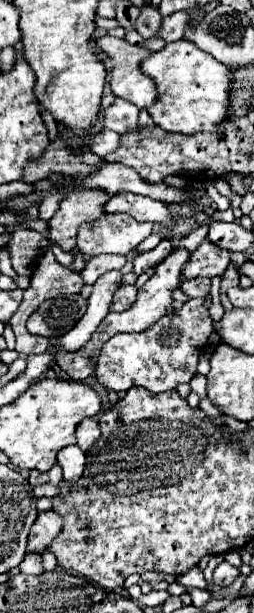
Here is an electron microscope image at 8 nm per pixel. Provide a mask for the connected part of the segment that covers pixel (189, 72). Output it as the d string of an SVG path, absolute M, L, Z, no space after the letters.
M179 39L167 43L165 49L149 55L141 63L141 71L149 75L159 89L157 103L151 105L147 111L161 129L185 135L193 135L199 131L215 133L227 121L233 71L227 65L219 63L213 55L197 49L197 45L193 45L191 41Z

